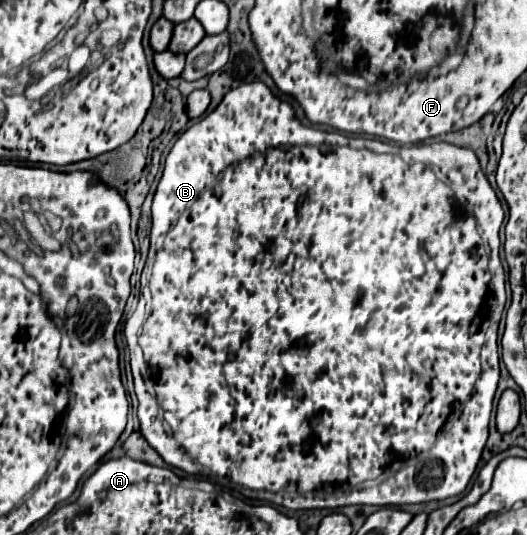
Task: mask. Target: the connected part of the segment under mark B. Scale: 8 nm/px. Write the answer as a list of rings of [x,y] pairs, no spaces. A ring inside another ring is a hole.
[[[252,82],[252,84],[244,84],[238,86],[234,90],[230,90],[222,102],[216,106],[214,112],[210,112],[208,116],[204,116],[202,120],[198,120],[196,124],[192,124],[188,130],[184,130],[180,134],[180,138],[176,140],[176,144],[172,146],[170,154],[166,156],[166,164],[164,164],[164,172],[162,178],[158,182],[158,188],[154,192],[154,200],[152,200],[152,222],[166,222],[170,224],[170,230],[166,232],[164,244],[158,248],[156,254],[156,262],[152,268],[152,278],[146,278],[146,286],[140,294],[140,304],[136,308],[136,312],[132,314],[132,318],[126,320],[126,342],[128,342],[128,350],[130,350],[130,366],[132,366],[132,376],[134,376],[134,388],[136,388],[136,396],[138,396],[138,418],[140,418],[140,432],[142,436],[148,440],[148,444],[162,456],[162,460],[174,468],[180,468],[188,474],[204,474],[204,476],[214,476],[218,484],[232,488],[234,492],[240,492],[246,498],[254,498],[254,500],[266,500],[272,502],[274,506],[282,506],[286,510],[312,510],[312,508],[338,508],[338,506],[348,505],[374,505],[374,506],[398,506],[398,504],[420,504],[430,502],[430,500],[444,500],[450,496],[458,496],[466,490],[478,460],[482,456],[482,450],[486,446],[486,438],[488,438],[488,422],[490,422],[490,414],[492,414],[492,400],[496,394],[496,386],[500,379],[500,357],[497,352],[496,332],[498,332],[498,324],[502,318],[504,311],[504,302],[506,302],[505,276],[504,269],[500,260],[499,250],[501,245],[499,238],[500,226],[504,222],[504,210],[496,192],[492,190],[490,182],[486,180],[484,172],[480,170],[478,158],[472,150],[460,148],[460,146],[452,146],[446,142],[421,142],[415,145],[395,146],[392,143],[384,142],[378,138],[369,137],[354,137],[342,136],[338,132],[322,132],[322,130],[314,130],[308,126],[302,126],[296,118],[294,118],[294,110],[288,102],[282,102],[280,98],[276,98],[270,88],[262,82]],[[404,460],[402,468],[406,470],[386,470],[390,466],[394,466],[394,462]],[[326,482],[342,482],[336,484],[344,486],[344,492],[332,494],[332,490],[328,488],[326,494],[322,494],[322,486]]]

